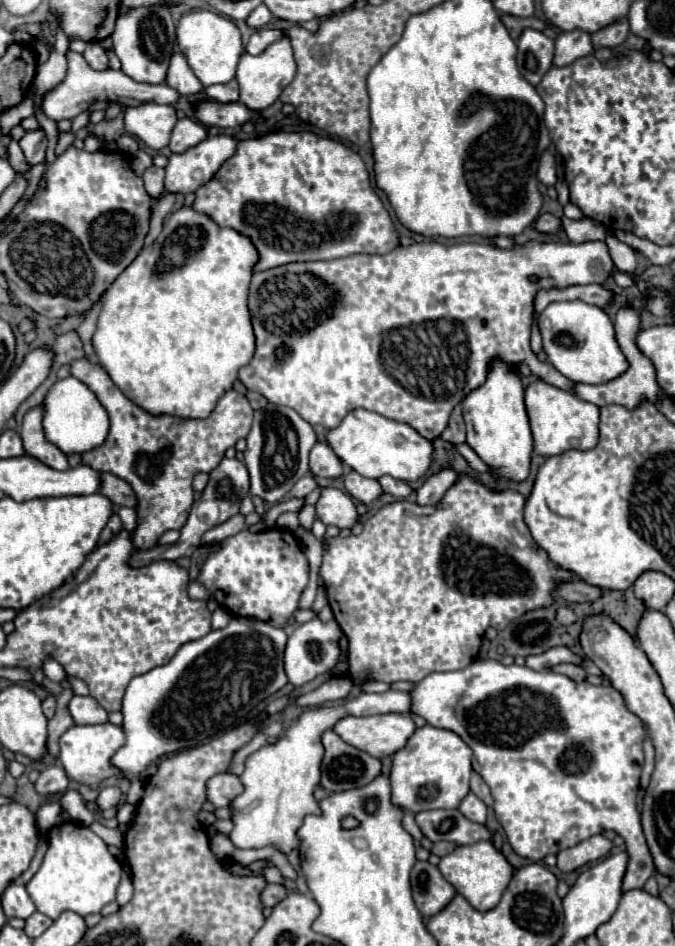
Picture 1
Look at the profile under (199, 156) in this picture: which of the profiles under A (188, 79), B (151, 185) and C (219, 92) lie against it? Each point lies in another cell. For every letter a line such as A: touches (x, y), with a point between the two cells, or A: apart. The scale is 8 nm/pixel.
A: apart
B: touches (164, 180)
C: apart

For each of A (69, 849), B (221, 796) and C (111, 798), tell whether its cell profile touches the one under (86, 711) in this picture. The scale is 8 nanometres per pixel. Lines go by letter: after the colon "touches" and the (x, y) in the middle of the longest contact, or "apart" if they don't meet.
A: apart
B: apart
C: apart

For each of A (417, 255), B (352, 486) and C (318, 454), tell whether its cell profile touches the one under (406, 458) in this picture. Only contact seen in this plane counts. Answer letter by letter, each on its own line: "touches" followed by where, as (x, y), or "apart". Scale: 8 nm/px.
A: touches (385, 417)
B: touches (362, 475)
C: touches (336, 454)

